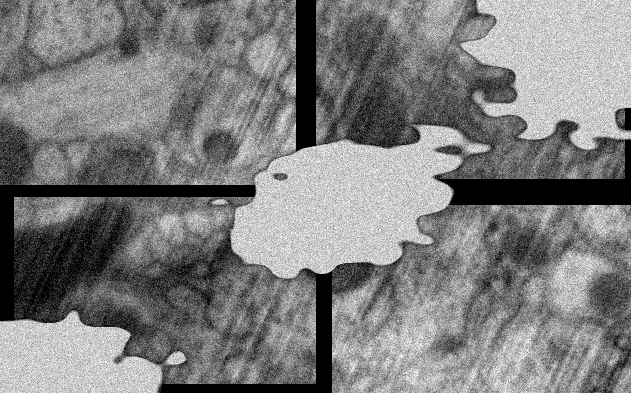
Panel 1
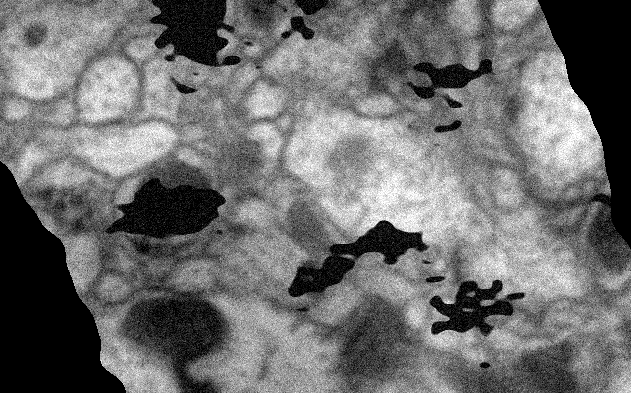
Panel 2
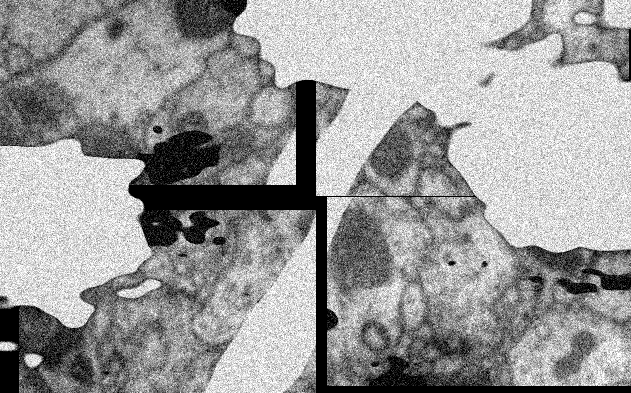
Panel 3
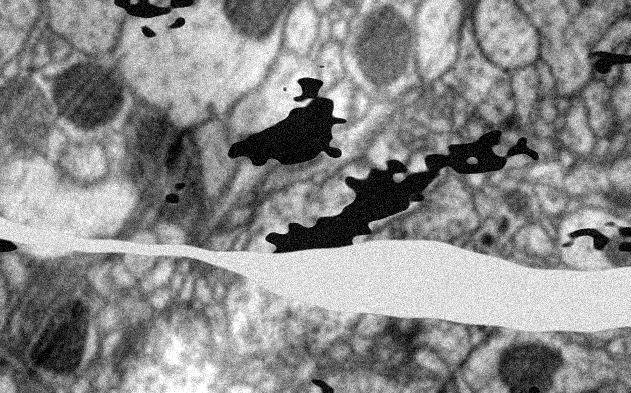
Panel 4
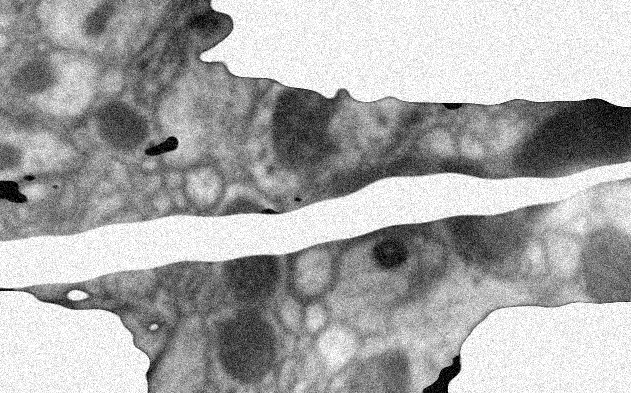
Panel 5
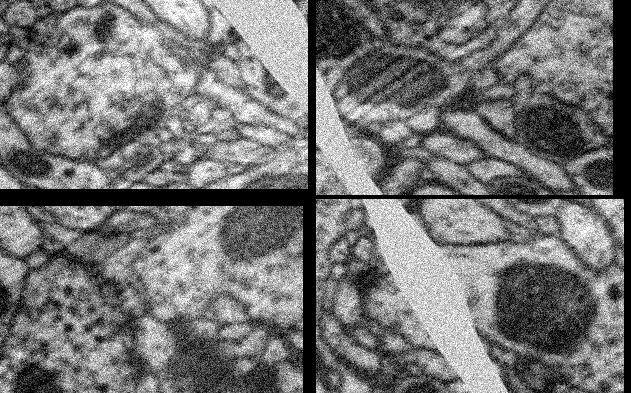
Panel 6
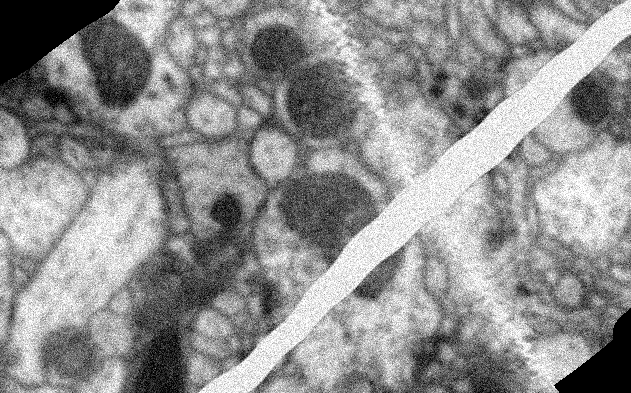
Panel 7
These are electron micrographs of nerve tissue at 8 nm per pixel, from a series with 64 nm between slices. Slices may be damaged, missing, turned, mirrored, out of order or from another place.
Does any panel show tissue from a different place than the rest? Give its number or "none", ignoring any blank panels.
6

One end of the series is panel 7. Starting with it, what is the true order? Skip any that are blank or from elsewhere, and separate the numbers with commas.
7, 1, 5, 3, 2, 4

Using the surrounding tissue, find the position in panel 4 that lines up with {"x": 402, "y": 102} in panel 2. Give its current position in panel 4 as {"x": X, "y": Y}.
{"x": 362, "y": 343}

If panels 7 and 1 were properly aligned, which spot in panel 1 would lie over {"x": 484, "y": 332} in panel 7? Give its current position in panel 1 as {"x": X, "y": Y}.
{"x": 376, "y": 391}

